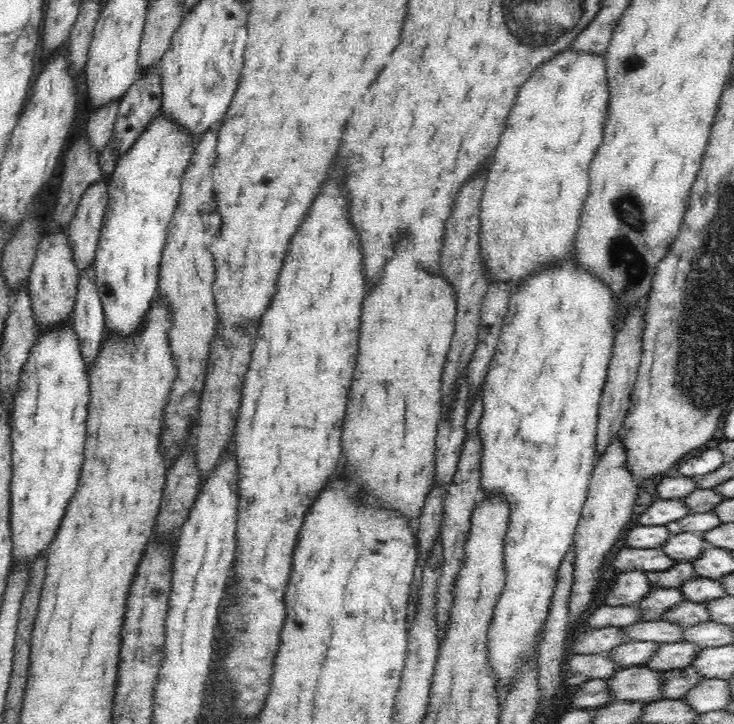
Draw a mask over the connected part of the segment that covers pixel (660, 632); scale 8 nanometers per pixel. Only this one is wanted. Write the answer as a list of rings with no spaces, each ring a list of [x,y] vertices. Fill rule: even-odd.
[[[641,621],[639,624],[623,628],[630,640],[642,642],[655,642],[658,644],[672,644],[672,642],[684,642],[684,635],[677,622]]]

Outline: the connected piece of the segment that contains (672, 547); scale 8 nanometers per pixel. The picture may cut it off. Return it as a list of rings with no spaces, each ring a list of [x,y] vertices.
[[[682,532],[680,534],[670,534],[668,540],[660,546],[660,549],[676,563],[694,563],[705,549],[712,547],[712,544],[702,537],[702,534]]]

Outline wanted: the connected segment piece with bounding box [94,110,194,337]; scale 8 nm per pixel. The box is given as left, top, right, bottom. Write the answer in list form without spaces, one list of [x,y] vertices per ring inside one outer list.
[[[162,110],[150,121],[146,132],[142,133],[132,149],[118,158],[116,168],[107,182],[109,200],[94,264],[95,286],[103,304],[107,336],[134,337],[146,322],[146,312],[150,310],[150,304],[158,293],[160,260],[169,234],[168,224],[177,208],[183,174],[194,153],[192,135],[175,122],[170,122]]]

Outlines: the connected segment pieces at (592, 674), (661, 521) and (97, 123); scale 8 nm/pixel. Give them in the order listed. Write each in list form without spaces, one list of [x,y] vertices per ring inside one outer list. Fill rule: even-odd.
[[[603,653],[574,654],[574,656],[570,656],[564,662],[564,668],[566,665],[576,675],[586,674],[588,680],[607,680],[612,674],[616,674],[622,668],[616,665],[612,659],[608,658],[608,655]]]
[[[660,499],[652,502],[637,518],[637,521],[642,526],[664,526],[664,524],[676,522],[690,513],[690,508],[678,499]]]
[[[117,101],[109,106],[104,106],[90,116],[86,126],[86,137],[98,156],[103,154],[113,138],[113,128],[117,120],[120,103]]]

